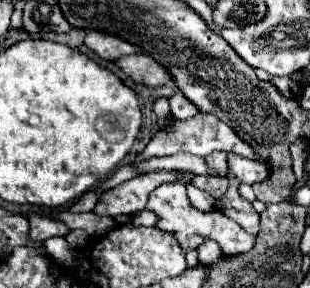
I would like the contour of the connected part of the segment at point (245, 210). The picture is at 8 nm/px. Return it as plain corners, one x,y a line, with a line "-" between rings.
229,175
229,183
231,183
229,191
221,199
215,201
215,209
225,213
227,217
235,219
247,233
257,235
260,230
259,213
253,209
253,205
249,201
239,197
239,193
237,193
239,185
237,185
237,181
231,175

